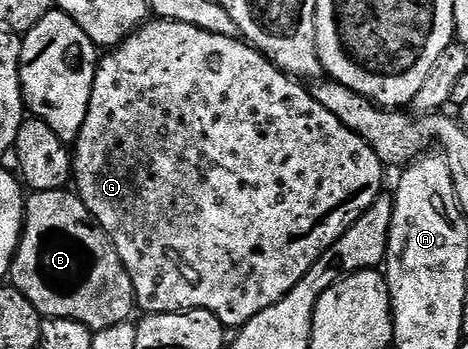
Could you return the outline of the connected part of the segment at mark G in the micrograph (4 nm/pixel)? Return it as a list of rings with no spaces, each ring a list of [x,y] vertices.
[[[158,18],[148,19],[138,32],[131,33],[126,40],[121,41],[116,48],[110,49],[100,59],[95,69],[95,81],[93,82],[93,94],[89,98],[89,110],[85,114],[85,122],[81,126],[79,137],[75,139],[73,145],[74,191],[77,193],[79,200],[89,210],[91,219],[106,232],[107,237],[113,242],[113,246],[133,282],[136,305],[140,309],[144,308],[142,311],[147,314],[156,312],[190,312],[192,308],[204,308],[212,312],[221,321],[224,329],[227,330],[242,328],[253,318],[257,318],[257,314],[261,314],[261,310],[281,302],[281,298],[285,298],[285,294],[289,294],[289,290],[293,290],[293,286],[297,286],[297,282],[301,282],[301,278],[305,278],[305,274],[313,266],[313,262],[317,262],[317,258],[321,258],[321,254],[325,254],[325,250],[332,248],[355,225],[357,218],[361,218],[361,214],[365,214],[365,210],[369,210],[369,206],[373,206],[373,202],[384,191],[383,171],[385,171],[383,161],[377,158],[374,150],[360,136],[353,134],[340,120],[333,118],[333,114],[329,114],[329,110],[325,110],[325,106],[321,106],[321,102],[313,99],[310,91],[298,79],[279,71],[256,48],[251,47],[250,44],[239,38],[225,38],[221,34],[209,34],[209,30],[201,30],[197,26],[189,26],[185,22],[173,22],[172,20]]]

